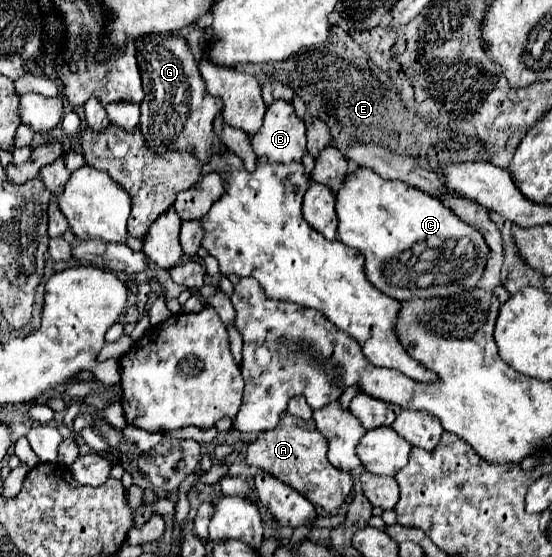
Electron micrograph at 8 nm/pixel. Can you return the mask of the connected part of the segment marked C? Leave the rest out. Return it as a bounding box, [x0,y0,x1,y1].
[336,167,488,299]

